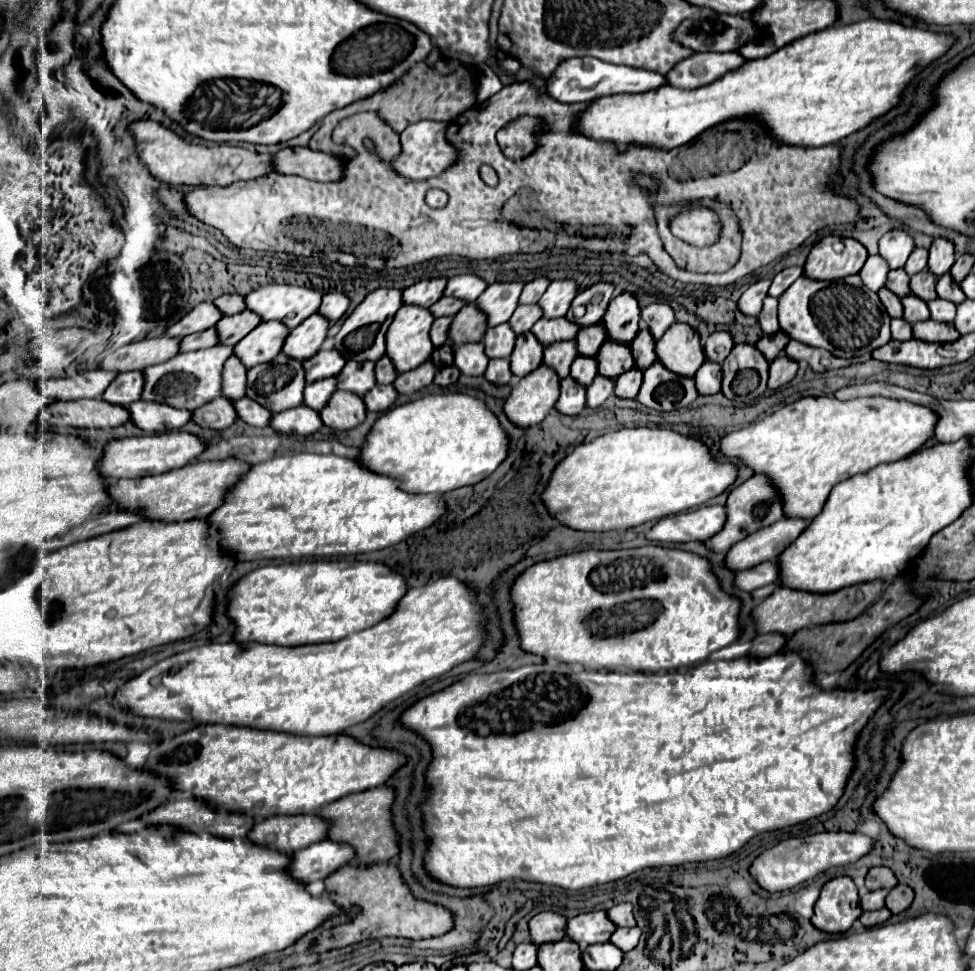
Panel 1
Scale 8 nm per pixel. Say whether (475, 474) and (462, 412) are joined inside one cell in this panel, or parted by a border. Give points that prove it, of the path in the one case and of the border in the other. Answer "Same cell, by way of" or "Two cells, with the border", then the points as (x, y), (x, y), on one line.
Same cell, by way of (476, 451)

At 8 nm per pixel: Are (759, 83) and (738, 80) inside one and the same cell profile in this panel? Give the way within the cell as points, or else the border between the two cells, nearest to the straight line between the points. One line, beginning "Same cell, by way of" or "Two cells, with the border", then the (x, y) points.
Same cell, by way of (749, 91)

